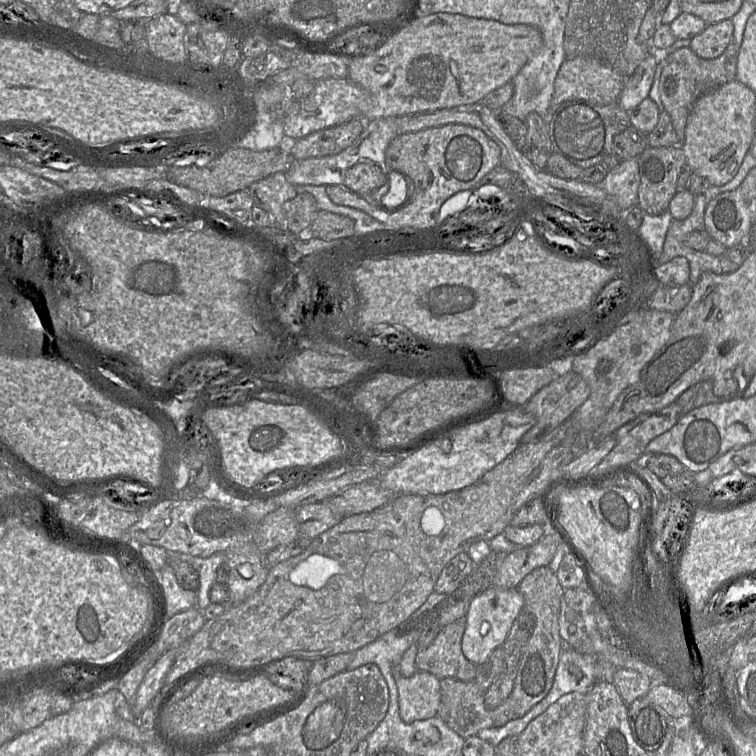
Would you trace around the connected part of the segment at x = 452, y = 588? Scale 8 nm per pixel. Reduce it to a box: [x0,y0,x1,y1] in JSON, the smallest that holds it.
[434,552,475,595]

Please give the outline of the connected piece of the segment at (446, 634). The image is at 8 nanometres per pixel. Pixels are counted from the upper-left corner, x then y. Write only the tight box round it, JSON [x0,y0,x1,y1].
[416,617,477,681]

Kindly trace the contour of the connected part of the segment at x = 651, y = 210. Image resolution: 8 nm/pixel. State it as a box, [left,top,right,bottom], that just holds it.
[637,145,686,215]

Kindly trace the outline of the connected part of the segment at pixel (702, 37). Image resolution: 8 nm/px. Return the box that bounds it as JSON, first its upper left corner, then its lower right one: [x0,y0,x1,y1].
[689,19,734,58]

